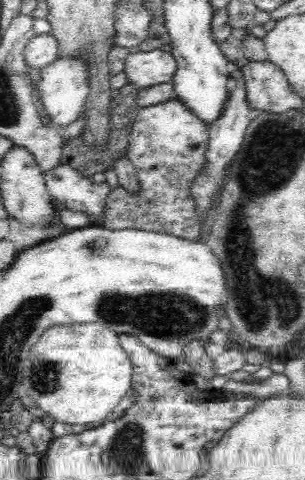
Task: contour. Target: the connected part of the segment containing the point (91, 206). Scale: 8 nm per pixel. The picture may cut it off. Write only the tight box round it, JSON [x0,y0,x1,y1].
[44,166,110,224]

